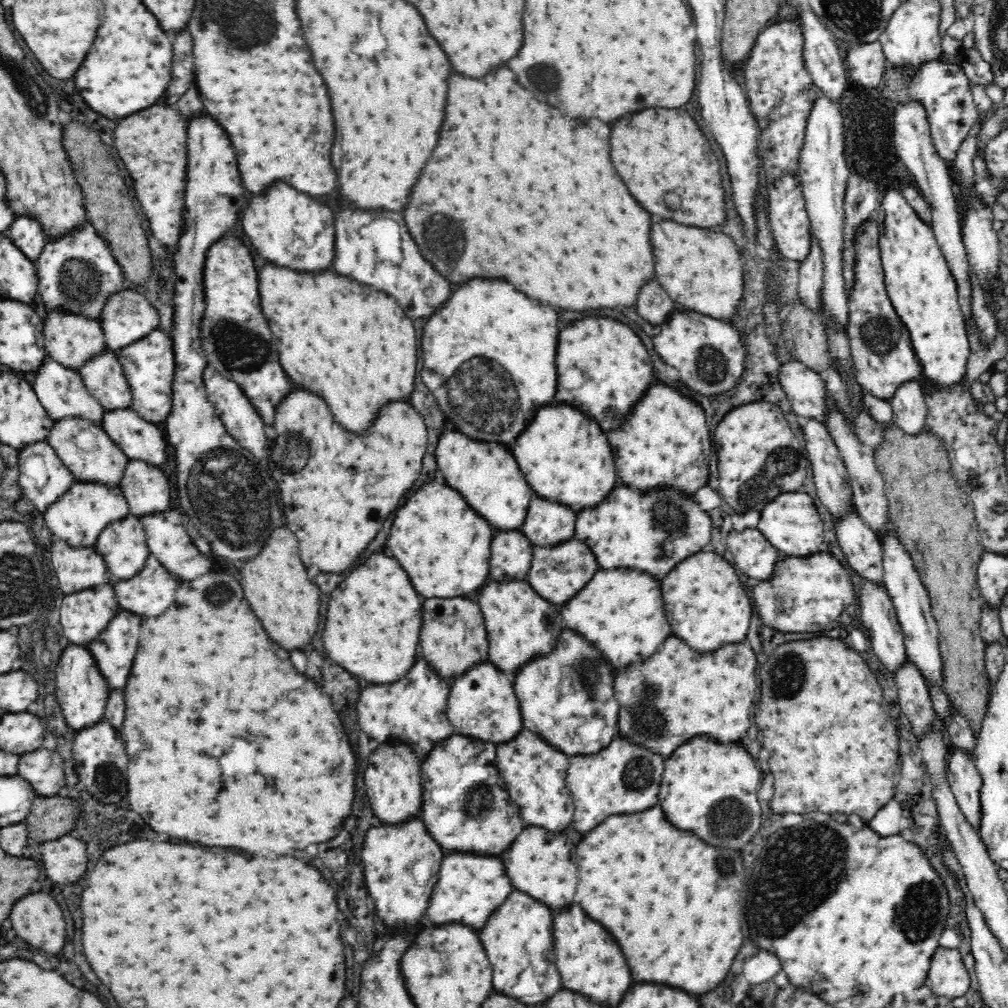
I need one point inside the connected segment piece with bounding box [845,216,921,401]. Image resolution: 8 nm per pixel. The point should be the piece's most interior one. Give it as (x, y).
(882, 355)

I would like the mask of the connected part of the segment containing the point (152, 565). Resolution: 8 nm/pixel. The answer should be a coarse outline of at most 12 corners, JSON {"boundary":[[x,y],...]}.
{"boundary":[[149,553],[114,583],[119,610],[160,616],[180,581]]}

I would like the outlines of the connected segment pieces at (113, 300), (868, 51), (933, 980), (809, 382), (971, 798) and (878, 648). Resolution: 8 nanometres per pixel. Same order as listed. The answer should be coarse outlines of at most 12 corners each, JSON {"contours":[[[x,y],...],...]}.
{"contours":[[[113,294],[99,316],[108,349],[159,327],[143,295]],[[882,43],[853,45],[847,74],[876,88],[888,66]],[[939,947],[925,984],[965,996],[970,976],[958,949]],[[790,358],[779,381],[796,415],[827,426],[822,374]],[[950,748],[947,779],[966,820],[978,832],[983,778],[973,757]],[[866,581],[862,624],[888,672],[907,661],[904,635],[885,587]]]}

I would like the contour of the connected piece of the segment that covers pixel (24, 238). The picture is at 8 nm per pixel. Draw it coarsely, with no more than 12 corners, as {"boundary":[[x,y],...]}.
{"boundary":[[16,217],[6,235],[33,263],[48,243],[42,225]]}

